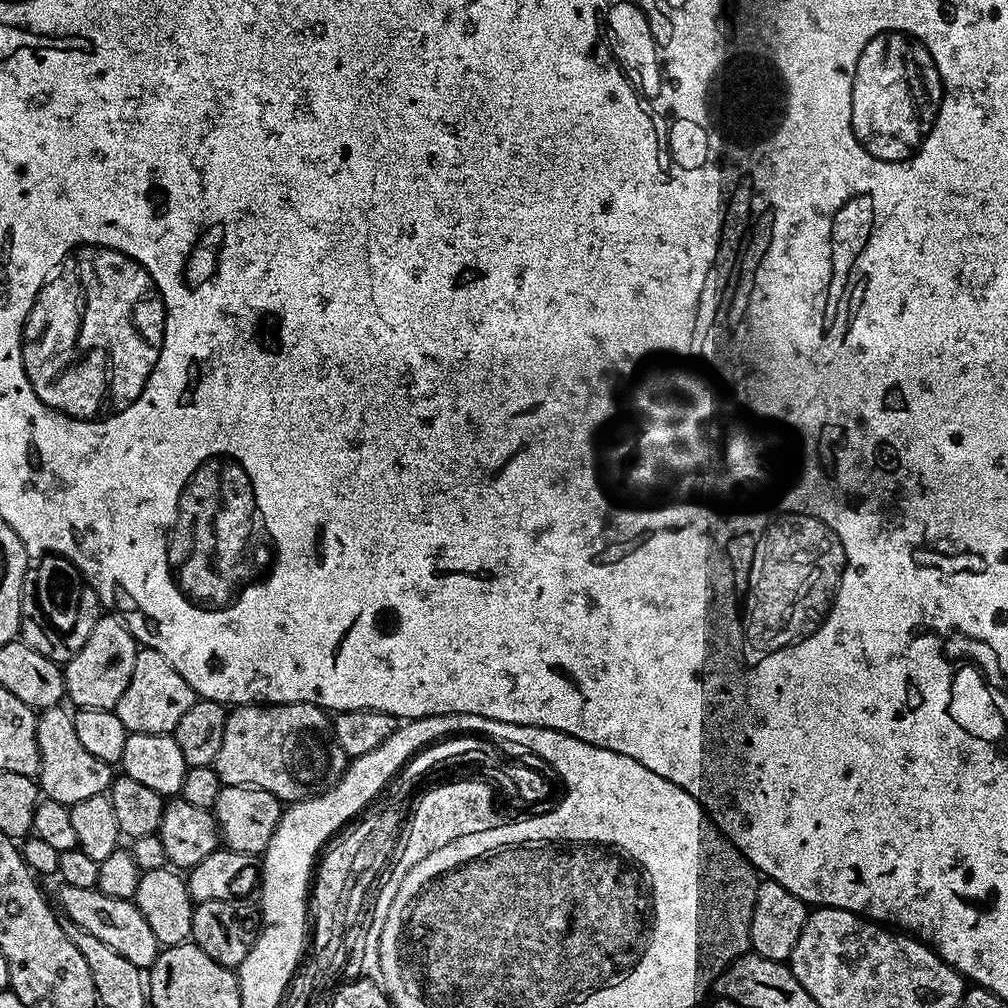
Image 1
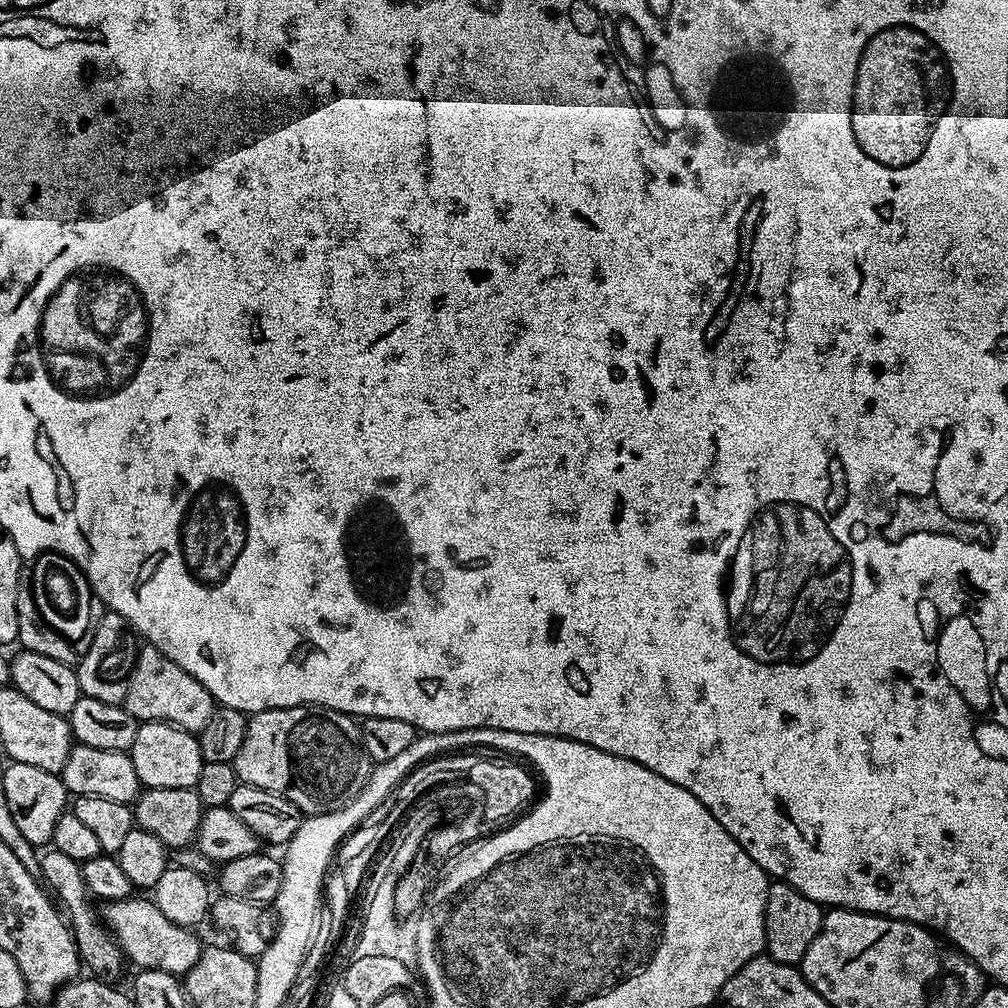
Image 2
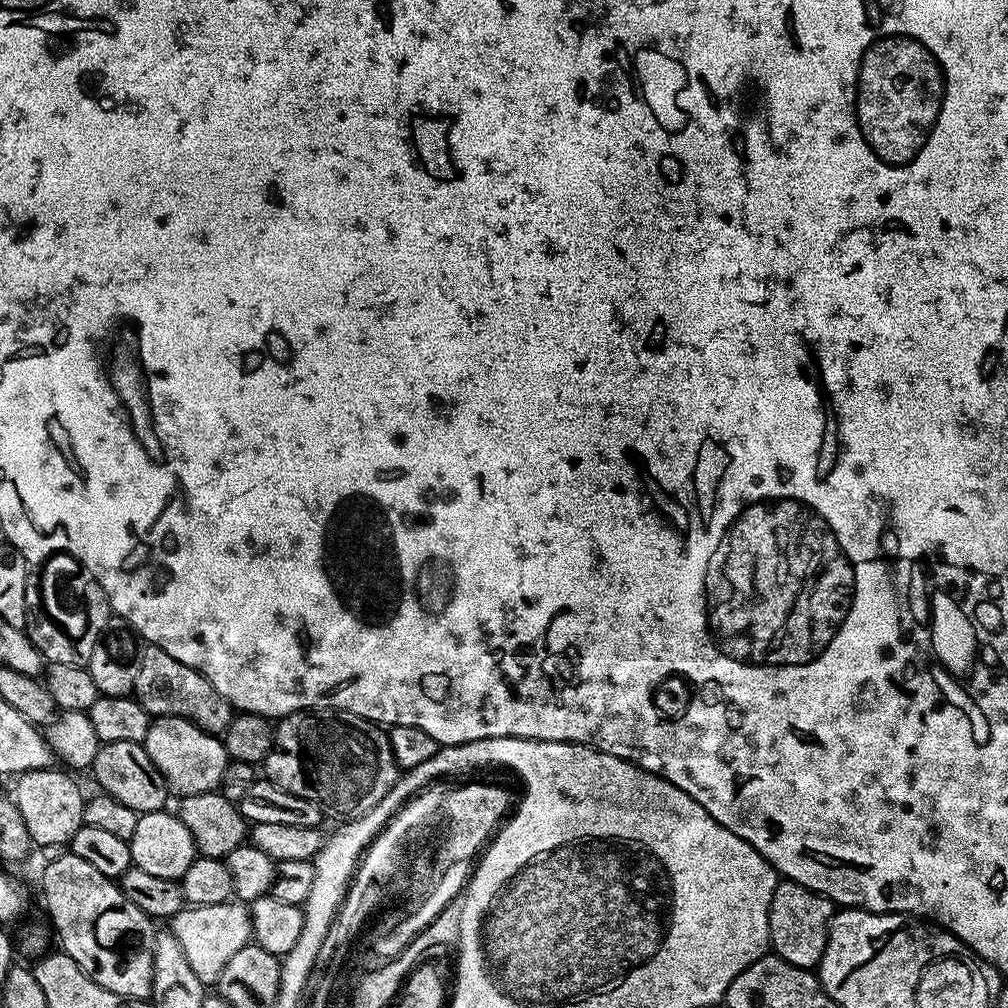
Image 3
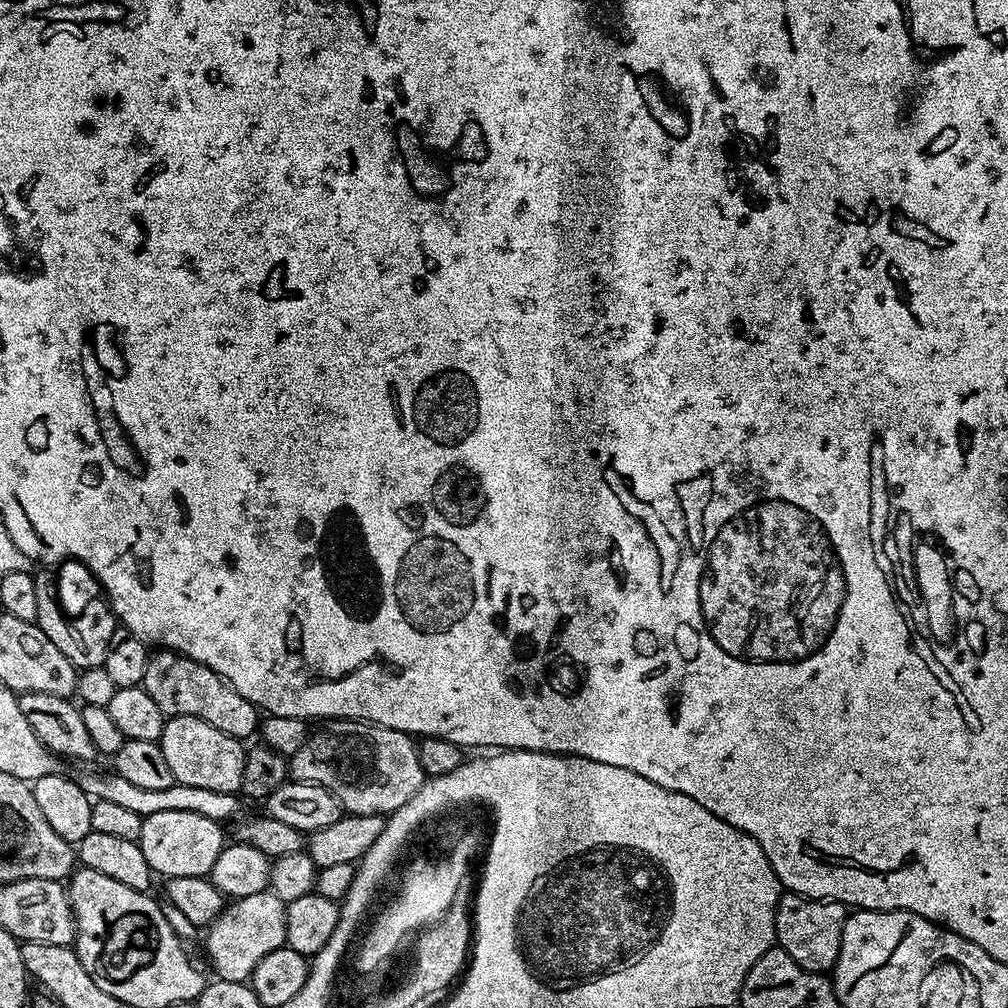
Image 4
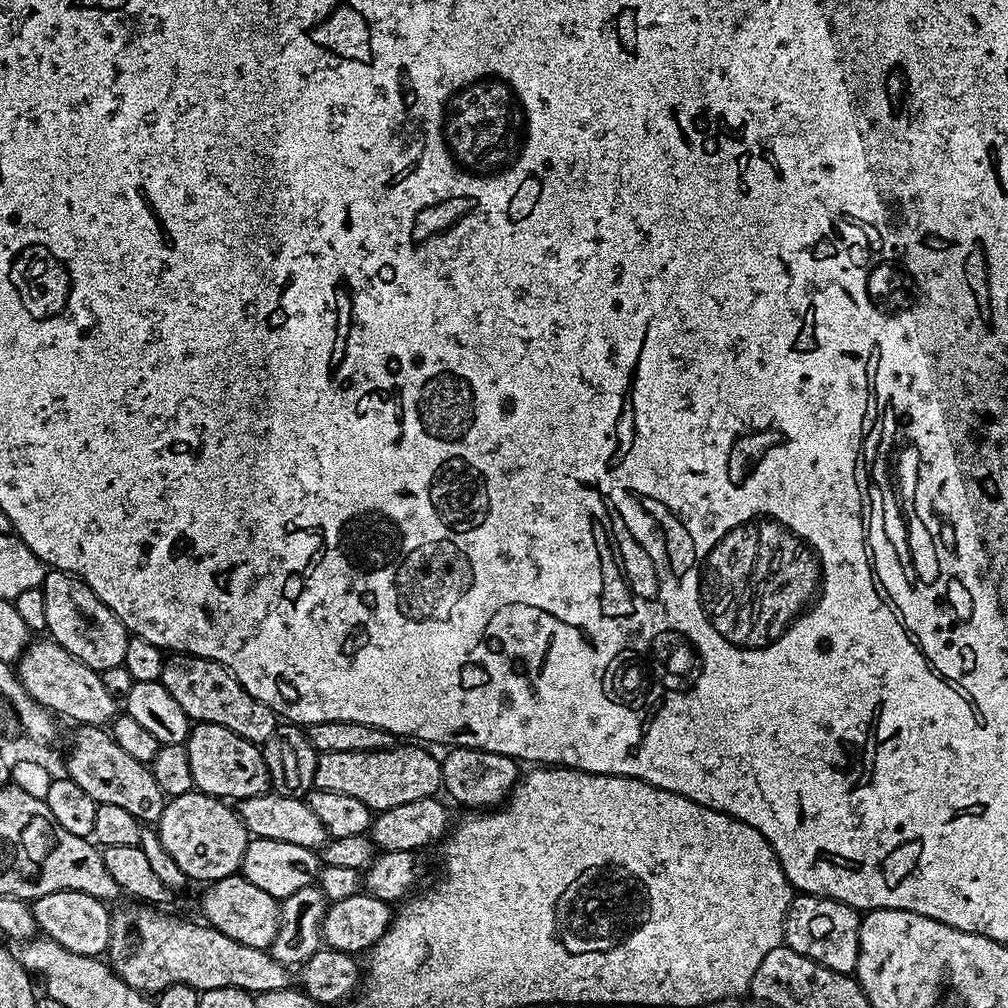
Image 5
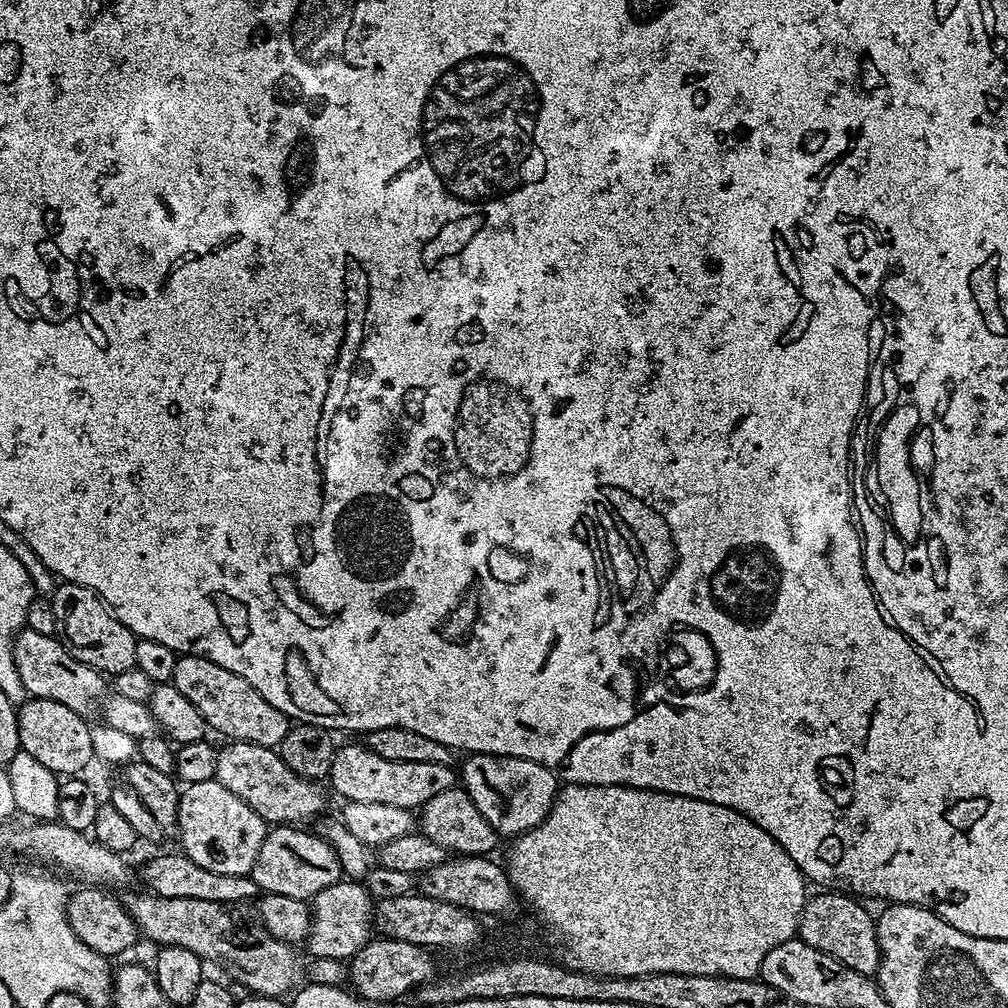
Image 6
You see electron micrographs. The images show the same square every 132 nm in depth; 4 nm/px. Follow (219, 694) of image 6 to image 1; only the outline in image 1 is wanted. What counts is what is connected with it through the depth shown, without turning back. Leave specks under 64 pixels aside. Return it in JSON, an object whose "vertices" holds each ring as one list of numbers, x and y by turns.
{"vertices":[[141,647,135,656,135,672,131,676,130,685,122,694,122,698,116,703,115,712,126,730,131,734,162,734,167,736,175,733,182,714,190,710,197,702,196,691,174,670,162,654,153,648]]}

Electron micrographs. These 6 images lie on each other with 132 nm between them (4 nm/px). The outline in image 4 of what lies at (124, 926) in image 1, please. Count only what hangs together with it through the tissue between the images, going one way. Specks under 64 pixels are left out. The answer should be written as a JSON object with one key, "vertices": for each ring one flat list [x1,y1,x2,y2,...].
{"vertices":[[270,890,233,899,220,916,207,925,204,948,212,959,215,975,226,982,245,983,252,972,274,950,286,944,286,902]]}

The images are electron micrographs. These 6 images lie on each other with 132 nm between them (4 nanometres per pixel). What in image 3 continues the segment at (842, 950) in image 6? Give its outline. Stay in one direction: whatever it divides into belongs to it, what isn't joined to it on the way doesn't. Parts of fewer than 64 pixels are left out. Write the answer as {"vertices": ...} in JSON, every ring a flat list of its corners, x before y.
{"vertices":[[793,880,777,883,768,911,768,942,771,951,781,956,790,966,815,969,826,950,828,928,832,924,834,905,828,896,811,892]]}

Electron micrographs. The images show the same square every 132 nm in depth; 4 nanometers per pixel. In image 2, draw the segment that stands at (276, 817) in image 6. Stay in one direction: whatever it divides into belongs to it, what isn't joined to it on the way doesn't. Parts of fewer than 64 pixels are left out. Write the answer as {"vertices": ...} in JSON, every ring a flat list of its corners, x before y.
{"vertices":[[149,720,137,727,130,755,144,788,195,788,204,765,200,741,193,733,158,720]]}

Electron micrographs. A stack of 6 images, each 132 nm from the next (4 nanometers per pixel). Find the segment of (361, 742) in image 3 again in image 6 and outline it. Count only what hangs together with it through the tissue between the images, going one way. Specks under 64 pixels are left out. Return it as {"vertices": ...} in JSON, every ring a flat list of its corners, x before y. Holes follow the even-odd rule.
{"vertices":[[363,743,348,744,337,747,330,773,332,788,345,801,386,802,389,806,402,806,419,810,423,808,434,794,453,787,454,772,452,768,438,766,434,762,386,762,378,758],[453,776,453,780,452,780]]}

